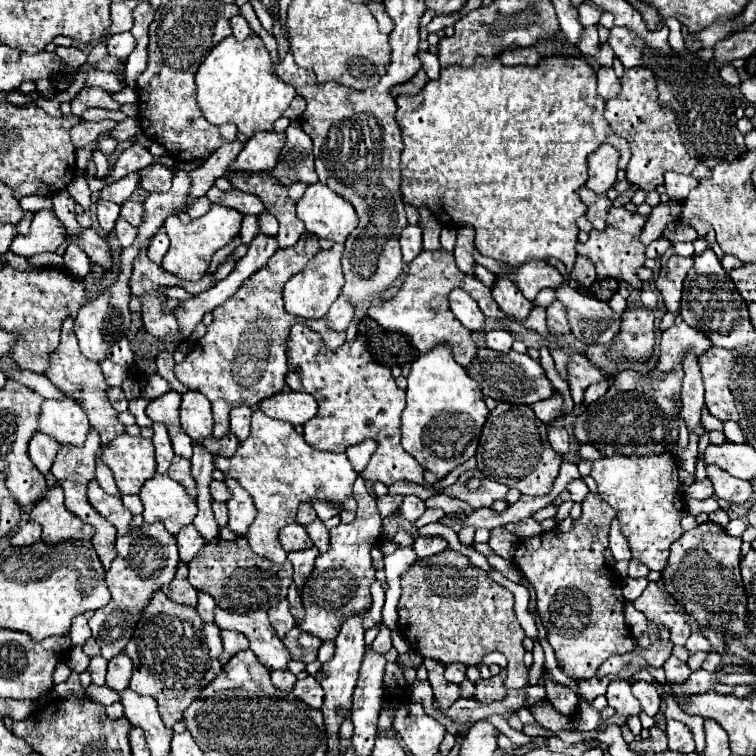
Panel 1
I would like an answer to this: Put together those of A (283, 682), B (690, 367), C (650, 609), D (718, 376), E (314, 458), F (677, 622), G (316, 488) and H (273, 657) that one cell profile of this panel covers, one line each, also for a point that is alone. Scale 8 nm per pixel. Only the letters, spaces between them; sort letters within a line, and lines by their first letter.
A
B
C F
D
E G
H

